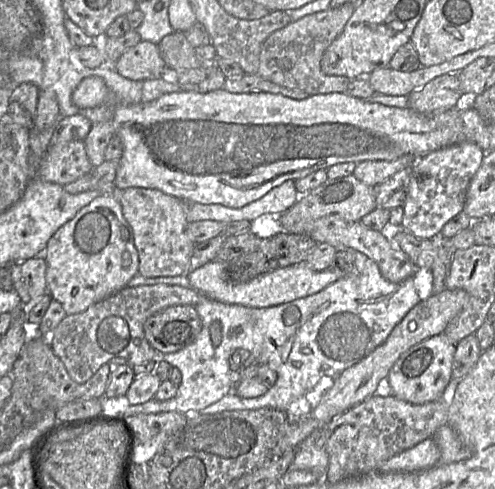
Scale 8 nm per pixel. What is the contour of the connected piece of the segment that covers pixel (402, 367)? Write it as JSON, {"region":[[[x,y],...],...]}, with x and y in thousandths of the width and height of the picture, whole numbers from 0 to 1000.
{"region":[[[891,681],[816,720],[782,769],[792,808],[832,826],[857,826],[887,816],[913,773],[921,706]]]}

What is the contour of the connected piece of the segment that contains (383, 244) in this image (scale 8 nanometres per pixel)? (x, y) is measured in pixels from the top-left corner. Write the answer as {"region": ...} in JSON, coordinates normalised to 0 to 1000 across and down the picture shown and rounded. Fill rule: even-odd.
{"region":[[[677,442],[642,448],[630,460],[624,483],[638,497],[661,497],[685,509],[715,509],[737,519],[766,546],[770,562],[784,575],[808,579],[842,556],[842,546],[826,524],[798,501],[792,489],[778,485],[768,472],[735,462],[727,452],[697,452]]]}

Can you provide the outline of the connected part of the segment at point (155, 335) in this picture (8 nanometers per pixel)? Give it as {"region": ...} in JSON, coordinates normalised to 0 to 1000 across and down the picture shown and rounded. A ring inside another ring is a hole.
{"region":[[[352,624],[327,632],[291,663],[293,689],[321,726],[376,712],[396,695],[406,673],[406,650],[386,624]]]}

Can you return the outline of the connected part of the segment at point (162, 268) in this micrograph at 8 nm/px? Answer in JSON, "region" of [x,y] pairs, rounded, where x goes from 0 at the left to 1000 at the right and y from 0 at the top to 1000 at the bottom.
{"region":[[[257,384],[236,395],[251,446],[261,456],[281,524],[281,560],[291,569],[380,564],[394,497],[380,485],[378,434],[386,415],[315,387]]]}

